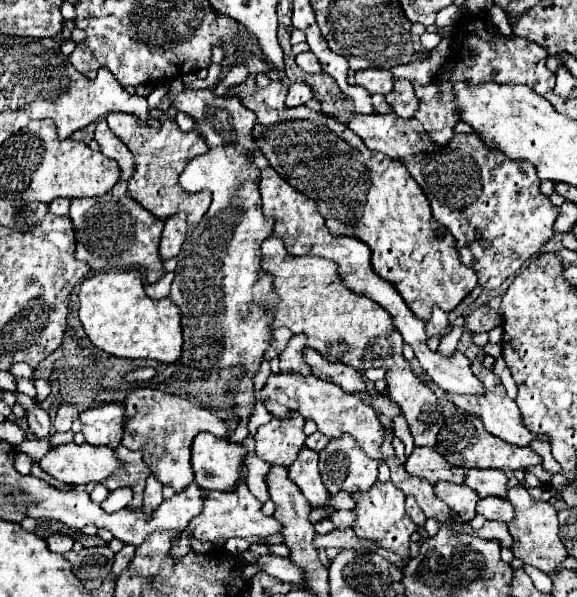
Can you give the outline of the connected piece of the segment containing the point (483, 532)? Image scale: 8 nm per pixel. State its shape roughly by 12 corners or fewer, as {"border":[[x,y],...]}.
{"border":[[485,522],[481,530],[471,530],[481,538],[495,538],[501,546],[511,546],[509,530],[501,522]]}

